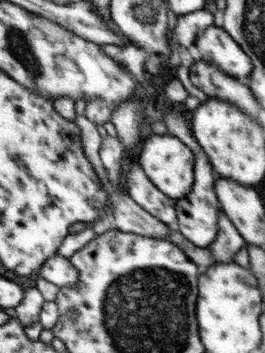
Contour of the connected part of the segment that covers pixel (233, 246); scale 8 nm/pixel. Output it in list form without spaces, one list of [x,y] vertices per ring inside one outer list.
[[[219,209],[217,215],[216,237],[211,241],[208,249],[212,252],[214,262],[225,264],[233,261],[235,253],[245,246],[245,241],[222,210]]]

